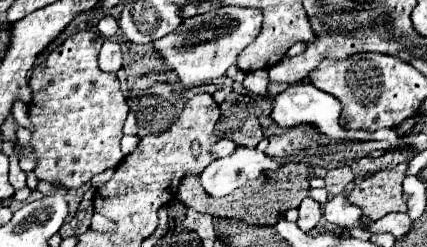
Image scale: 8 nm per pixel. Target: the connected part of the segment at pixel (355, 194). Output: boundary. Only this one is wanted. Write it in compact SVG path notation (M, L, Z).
M406 163L394 169L378 171L362 179L348 195L350 203L358 205L366 217L372 221L384 217L392 211L406 211L406 201L402 193L402 179L406 175Z

